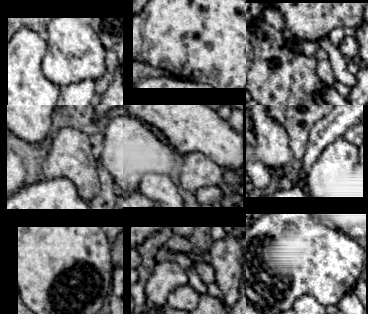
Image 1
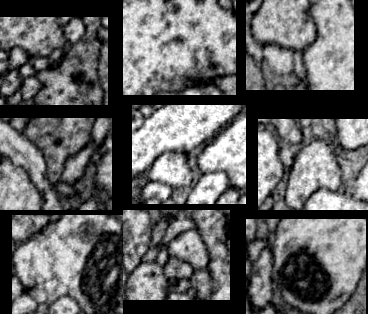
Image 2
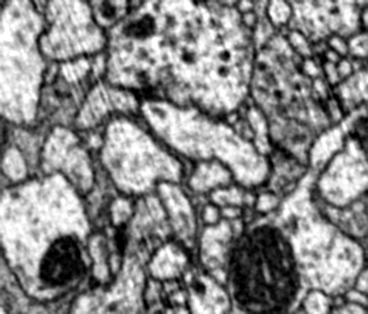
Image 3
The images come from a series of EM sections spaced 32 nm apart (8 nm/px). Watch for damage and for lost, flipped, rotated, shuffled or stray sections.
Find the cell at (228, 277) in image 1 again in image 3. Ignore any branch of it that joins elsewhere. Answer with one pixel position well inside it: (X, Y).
(218, 242)

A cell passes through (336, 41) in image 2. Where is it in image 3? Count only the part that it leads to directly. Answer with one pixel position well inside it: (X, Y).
(11, 76)

